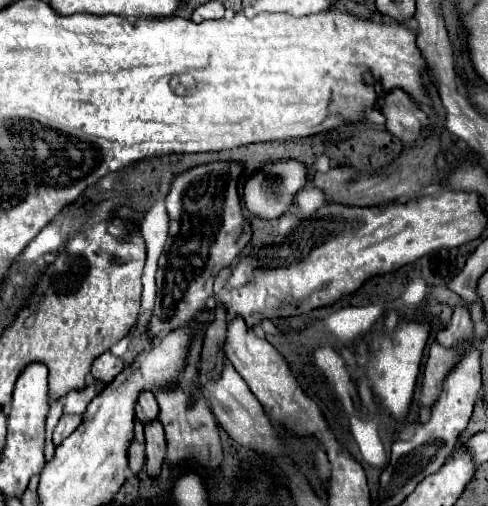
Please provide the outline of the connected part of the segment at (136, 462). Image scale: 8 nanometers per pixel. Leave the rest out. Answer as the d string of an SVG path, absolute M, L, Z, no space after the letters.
M136 419L136 427L134 427L134 439L130 443L130 471L132 473L140 473L142 465L144 465L146 453L144 453L144 427L140 427L140 421Z

